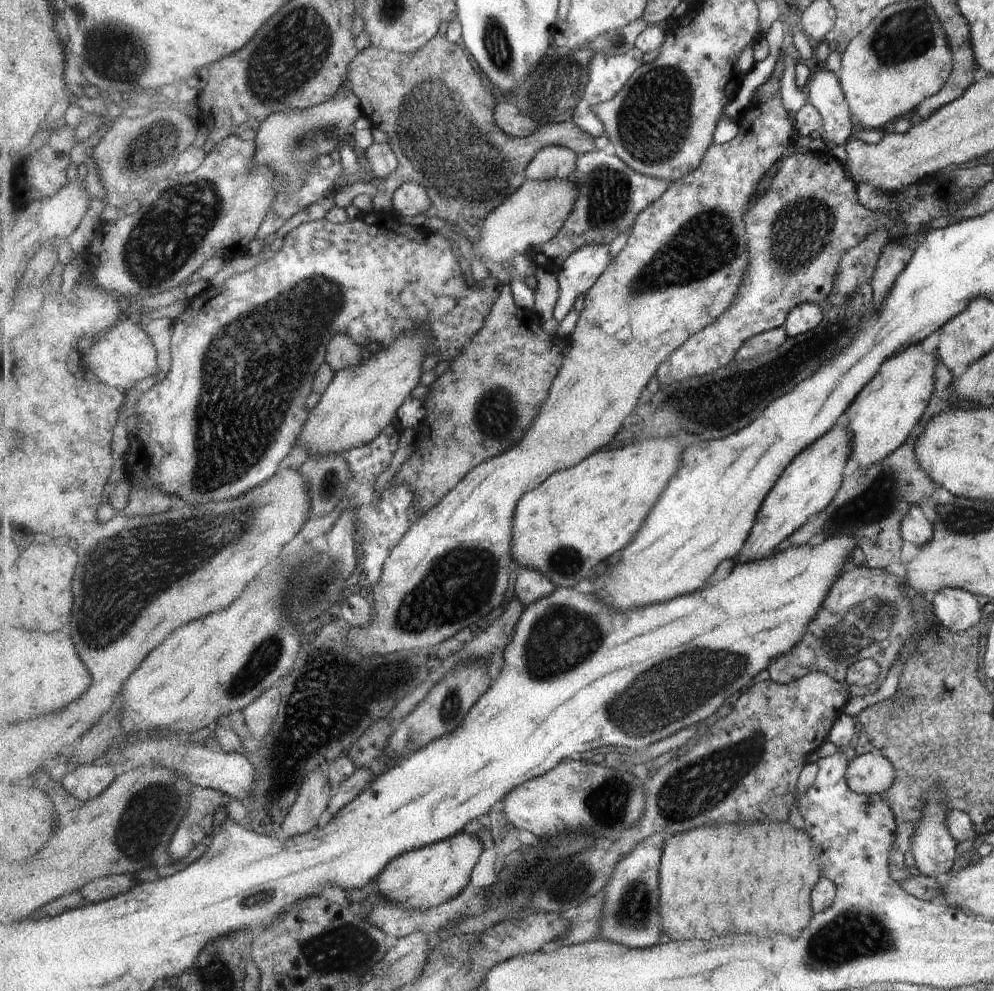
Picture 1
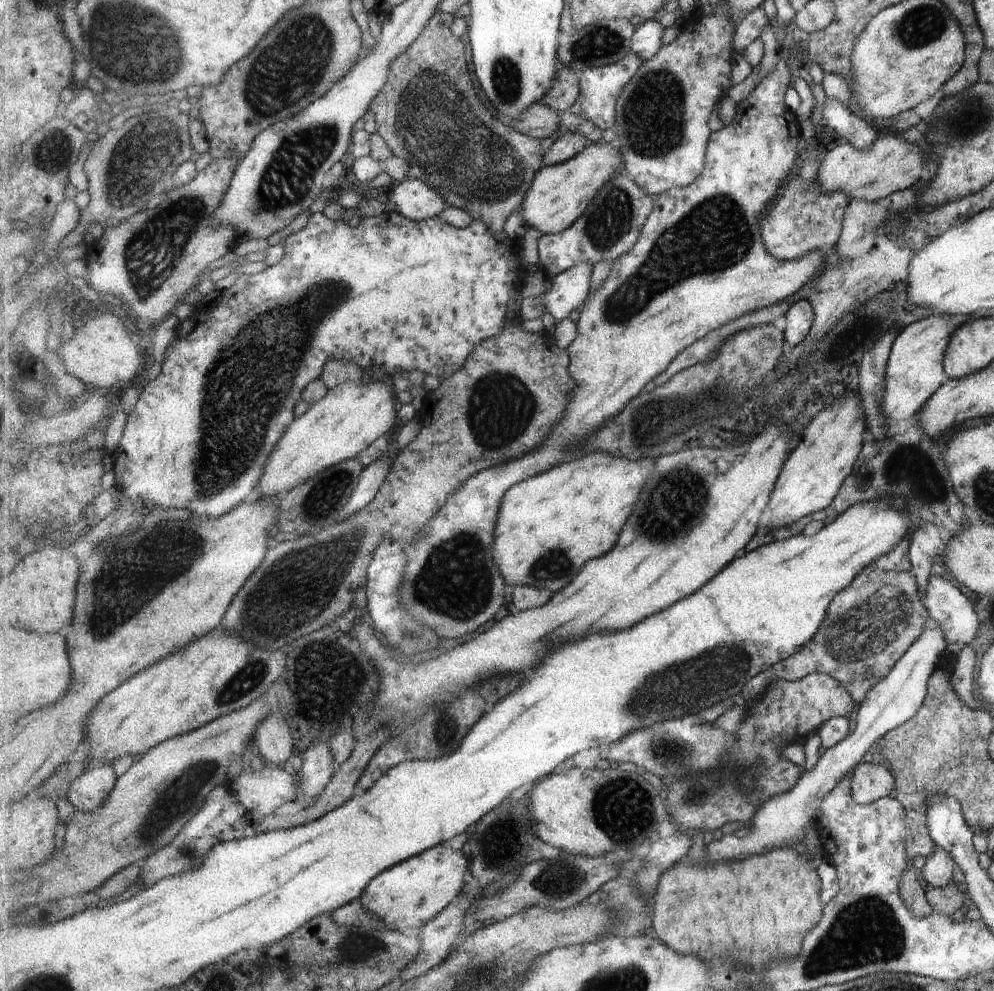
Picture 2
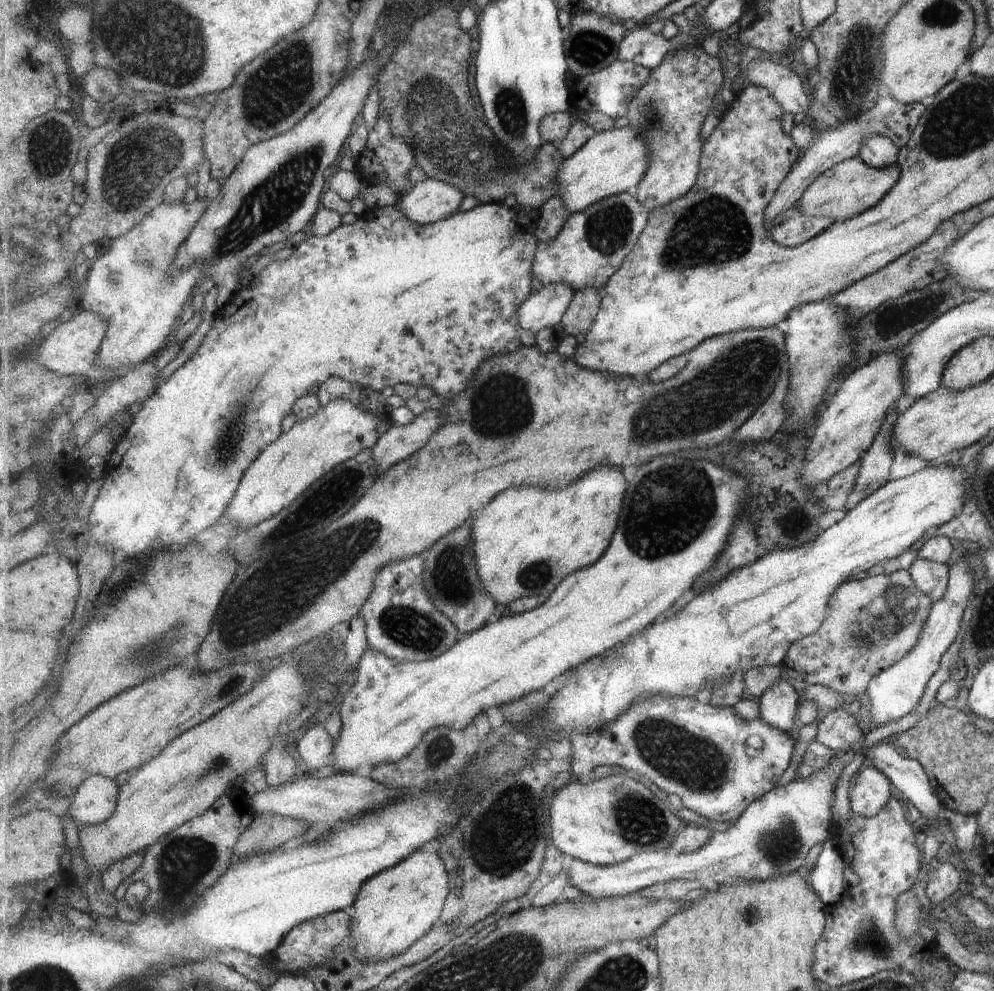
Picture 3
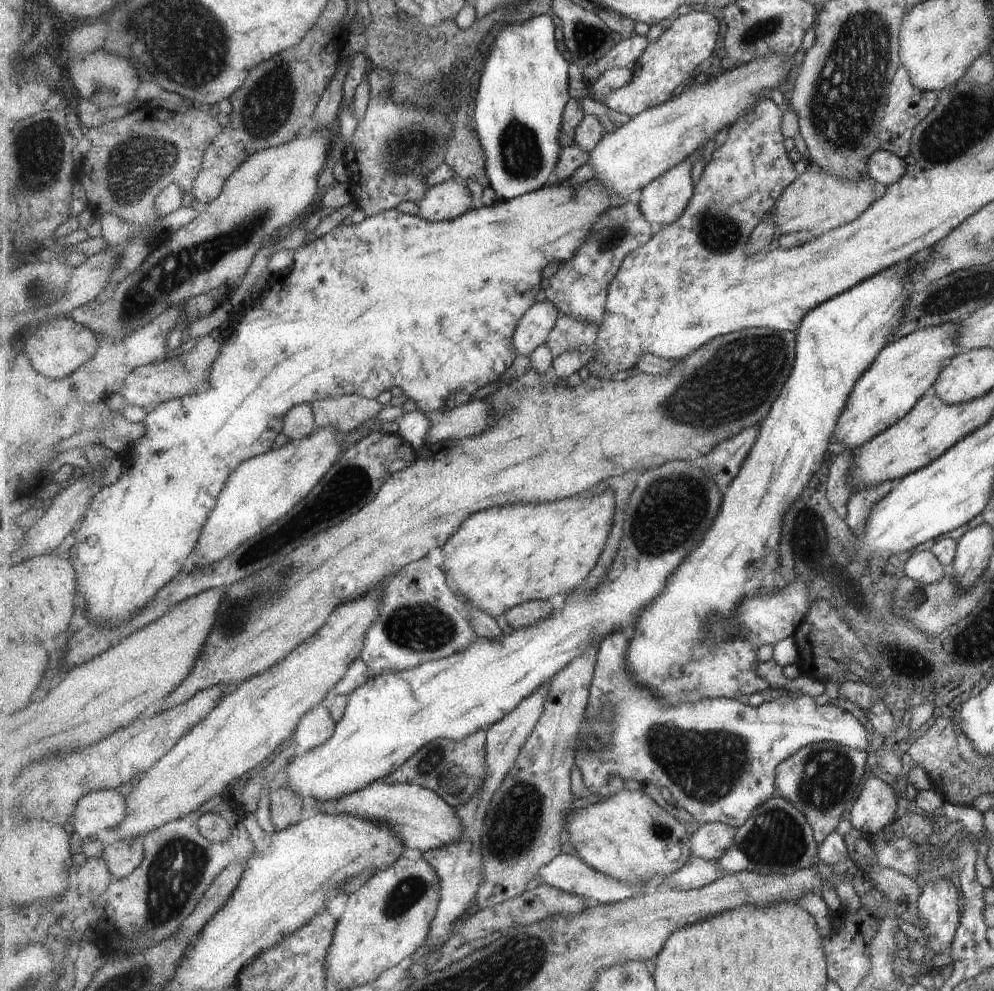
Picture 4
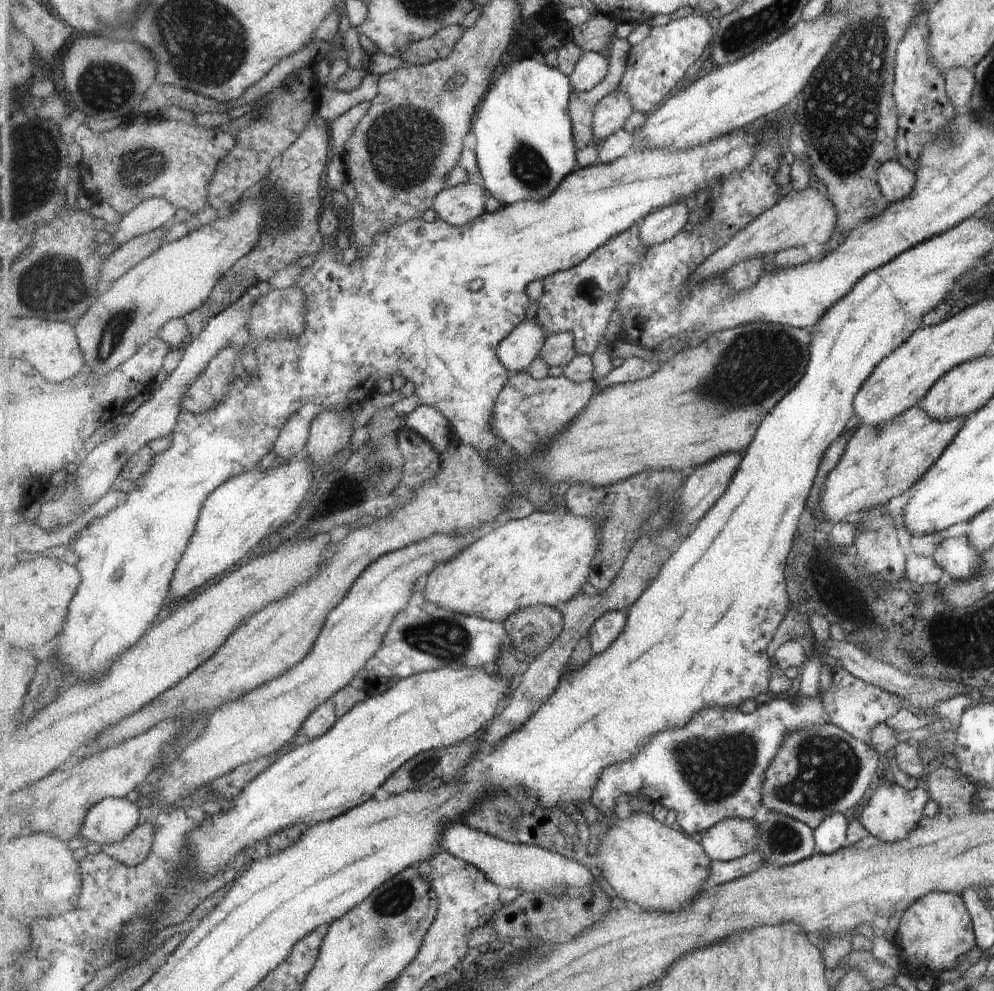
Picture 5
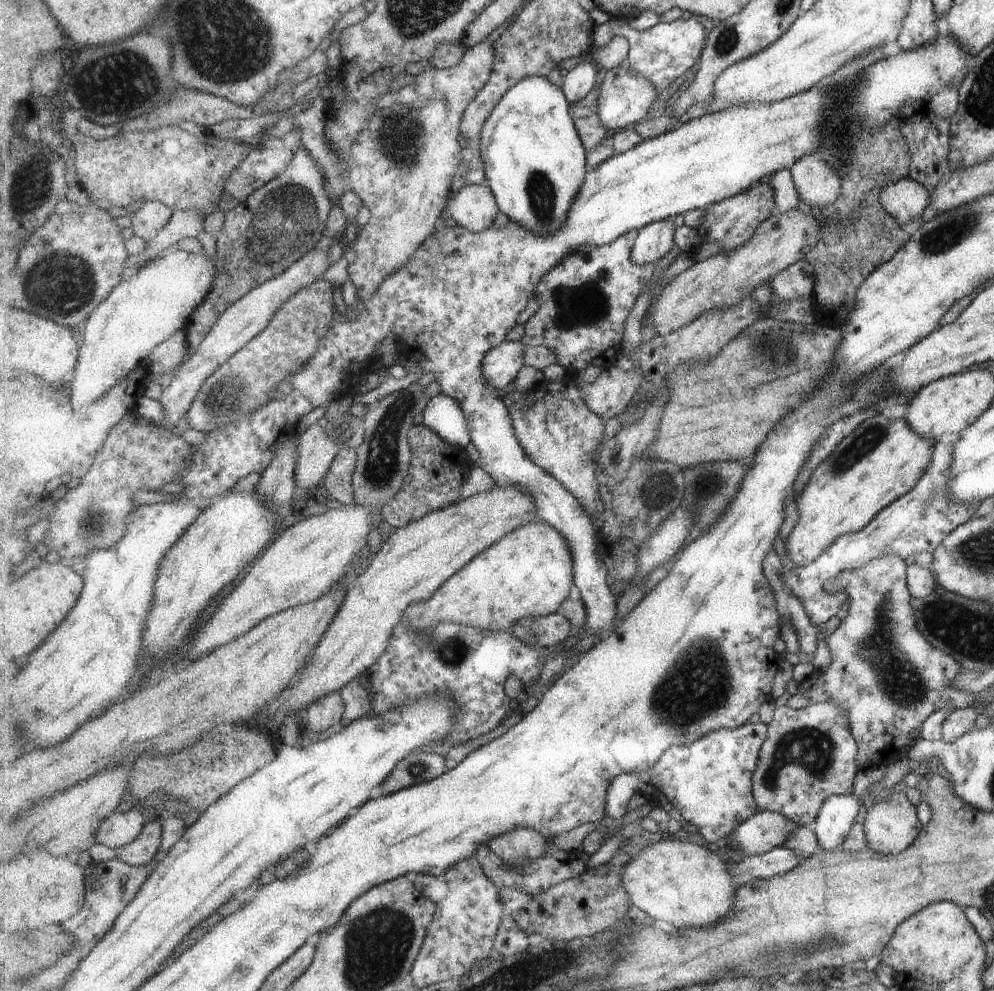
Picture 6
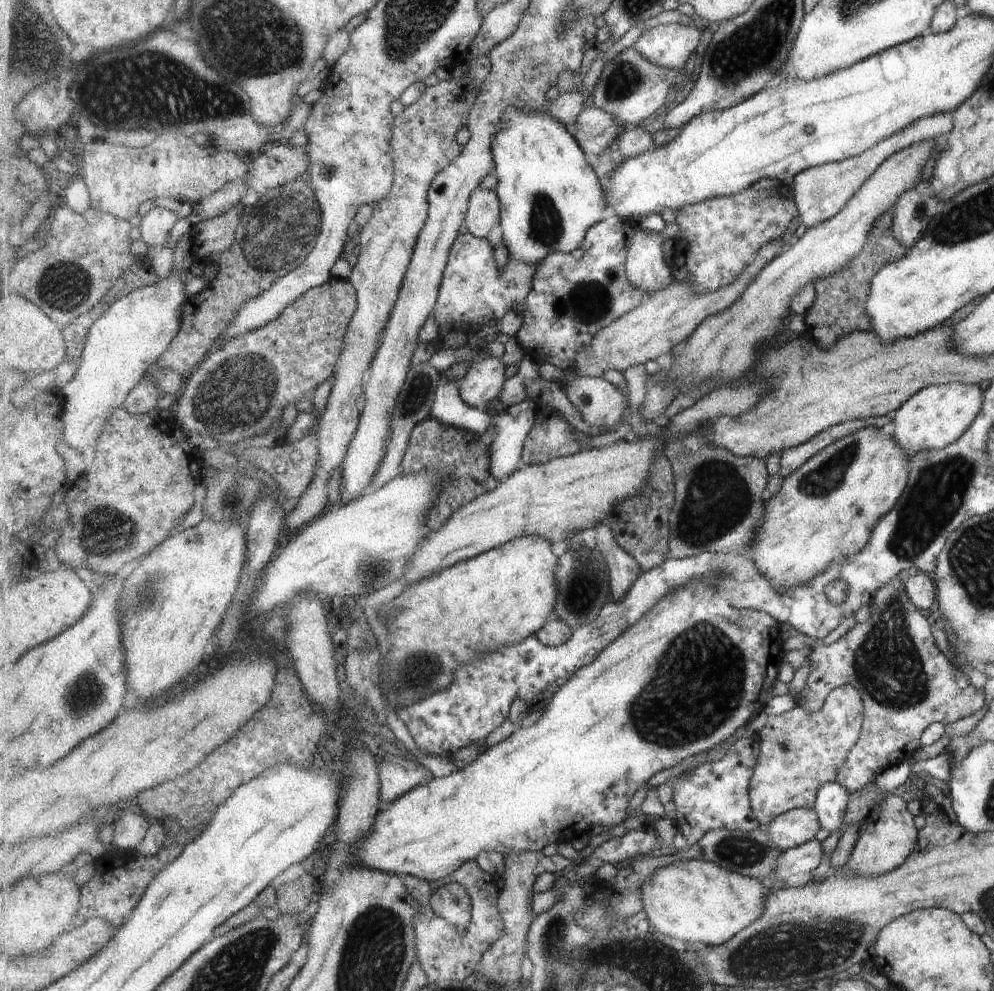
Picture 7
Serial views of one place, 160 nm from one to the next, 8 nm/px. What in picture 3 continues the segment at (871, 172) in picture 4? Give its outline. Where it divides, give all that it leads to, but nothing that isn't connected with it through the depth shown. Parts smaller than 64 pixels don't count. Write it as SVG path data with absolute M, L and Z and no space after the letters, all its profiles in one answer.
M869 135L859 149L859 160L868 167L882 169L889 165L895 165L898 148L891 144L888 138L877 135Z

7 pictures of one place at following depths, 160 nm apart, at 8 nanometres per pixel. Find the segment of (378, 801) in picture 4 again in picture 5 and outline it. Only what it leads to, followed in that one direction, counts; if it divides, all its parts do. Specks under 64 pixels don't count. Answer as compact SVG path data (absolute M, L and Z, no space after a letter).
M465 822L451 823L442 839L443 850L474 864L482 869L499 888L517 888L523 893L547 892L564 886L588 887L598 880L593 878L591 870L575 859L554 853L533 845L517 843L507 837L496 837L478 829L471 828Z

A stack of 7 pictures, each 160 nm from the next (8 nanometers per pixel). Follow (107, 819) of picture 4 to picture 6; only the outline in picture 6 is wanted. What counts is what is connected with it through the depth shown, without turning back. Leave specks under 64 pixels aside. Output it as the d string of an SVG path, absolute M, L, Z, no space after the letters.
M137 811L114 812L102 822L98 830L98 842L109 848L126 847L142 835L147 820Z

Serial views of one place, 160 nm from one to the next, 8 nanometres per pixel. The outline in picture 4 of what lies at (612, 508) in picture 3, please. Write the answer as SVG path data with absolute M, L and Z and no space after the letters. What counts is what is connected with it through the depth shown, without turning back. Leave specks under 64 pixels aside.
M606 490L604 493L597 493L594 497L581 500L581 498L571 498L571 500L560 500L559 502L537 503L528 505L515 505L514 507L491 507L486 511L471 515L463 523L457 534L451 538L450 542L441 549L444 561L440 566L446 574L446 581L449 588L462 600L469 601L478 609L488 612L491 616L499 618L505 616L506 611L518 607L523 603L531 601L547 601L555 594L571 594L581 589L584 580L591 574L591 571L598 566L599 559L604 553L610 532L614 527L614 516L616 513L616 496L613 490Z

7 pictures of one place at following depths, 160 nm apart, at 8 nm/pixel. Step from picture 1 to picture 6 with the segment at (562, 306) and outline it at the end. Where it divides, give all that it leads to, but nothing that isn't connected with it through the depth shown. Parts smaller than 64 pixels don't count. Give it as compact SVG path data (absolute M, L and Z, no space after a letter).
M505 341L501 346L490 350L482 360L482 373L485 380L496 390L507 388L520 375L523 366L523 347L519 341Z

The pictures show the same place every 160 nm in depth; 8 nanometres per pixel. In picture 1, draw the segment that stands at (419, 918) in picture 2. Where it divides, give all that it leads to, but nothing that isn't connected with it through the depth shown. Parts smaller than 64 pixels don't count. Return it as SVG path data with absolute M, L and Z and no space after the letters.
M461 832L450 839L401 855L378 876L377 888L381 895L402 909L437 907L467 888L483 849L484 844L478 837Z

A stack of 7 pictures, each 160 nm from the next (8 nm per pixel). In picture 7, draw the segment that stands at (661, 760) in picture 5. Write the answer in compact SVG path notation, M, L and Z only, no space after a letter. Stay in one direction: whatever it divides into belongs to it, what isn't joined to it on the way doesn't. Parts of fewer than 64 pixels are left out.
M749 733L733 743L731 750L718 761L713 763L697 764L697 768L690 777L677 776L673 778L676 784L675 800L678 817L675 820L678 832L682 834L687 846L696 845L708 832L729 829L731 831L743 831L748 833L761 827L758 817L752 807L750 797L750 780L754 775L755 765L760 755L760 735Z

